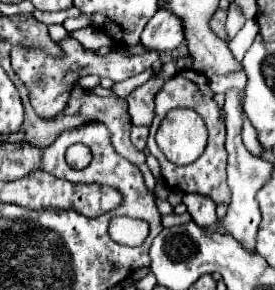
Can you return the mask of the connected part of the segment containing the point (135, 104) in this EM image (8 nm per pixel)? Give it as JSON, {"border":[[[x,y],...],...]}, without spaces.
{"border":[[[176,61],[163,64],[161,73],[149,79],[145,85],[135,87],[127,97],[129,115],[133,125],[151,125],[155,117],[155,95],[163,89],[163,85],[173,79],[177,73]]]}

